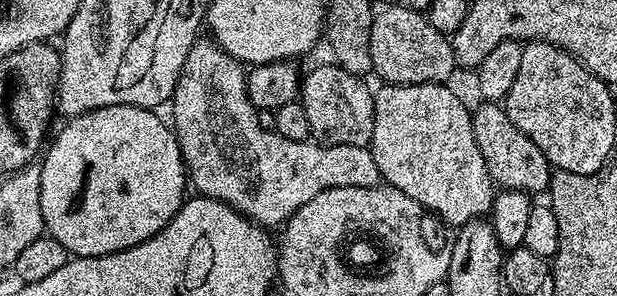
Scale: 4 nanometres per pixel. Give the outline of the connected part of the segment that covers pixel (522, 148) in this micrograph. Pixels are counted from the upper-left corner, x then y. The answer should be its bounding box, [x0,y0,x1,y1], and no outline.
[471,101,553,192]

